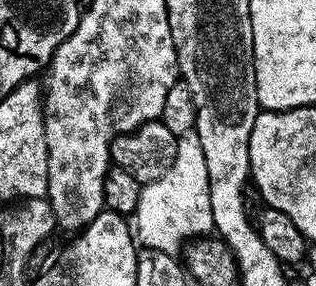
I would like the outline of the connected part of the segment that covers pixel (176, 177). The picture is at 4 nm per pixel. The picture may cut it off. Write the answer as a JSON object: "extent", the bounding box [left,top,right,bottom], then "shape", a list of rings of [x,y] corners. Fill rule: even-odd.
{"extent":[134,133,213,255],"shape":[[[189,133],[177,138],[174,161],[160,179],[143,184],[138,197],[138,209],[134,216],[134,235],[141,248],[150,251],[164,251],[176,255],[189,241],[213,234],[212,210],[210,209],[210,185],[204,174],[204,160],[198,154],[195,134]]]}

